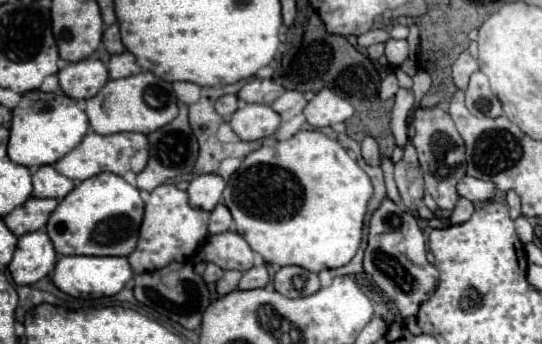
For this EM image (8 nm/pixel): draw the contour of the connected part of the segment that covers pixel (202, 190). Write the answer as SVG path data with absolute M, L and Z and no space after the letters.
M207 173L207 175L195 177L187 189L191 207L211 211L221 201L221 193L223 193L225 185L227 185L227 181L217 173Z

